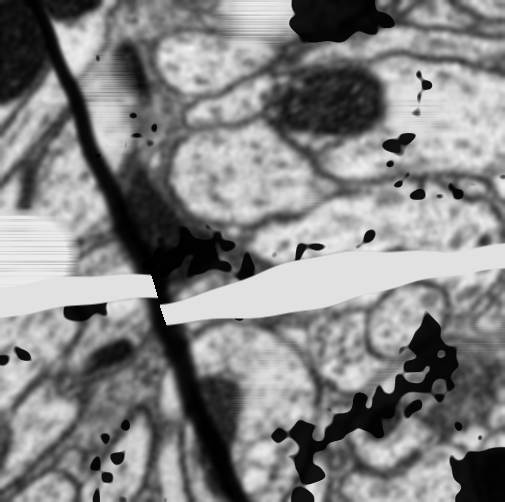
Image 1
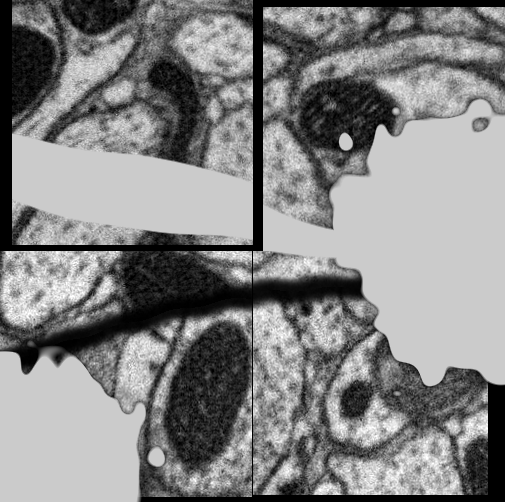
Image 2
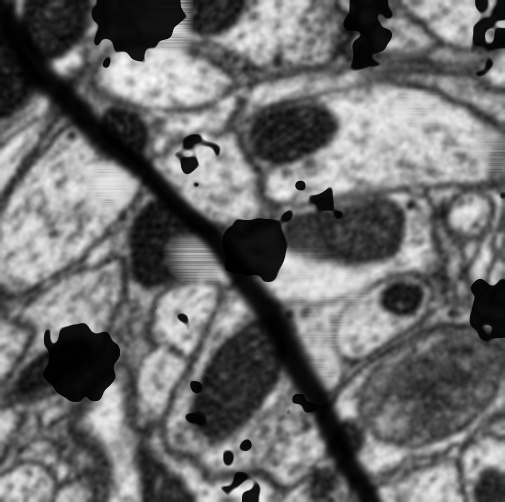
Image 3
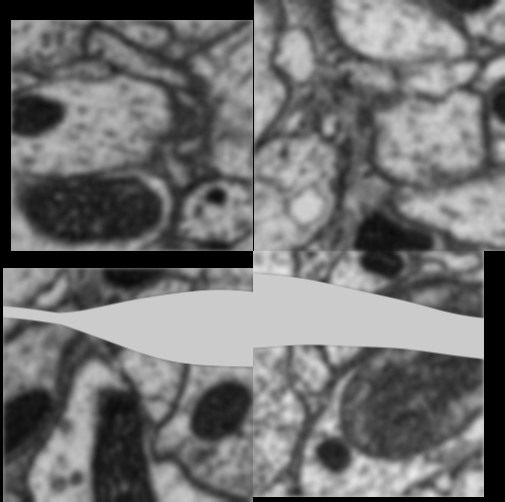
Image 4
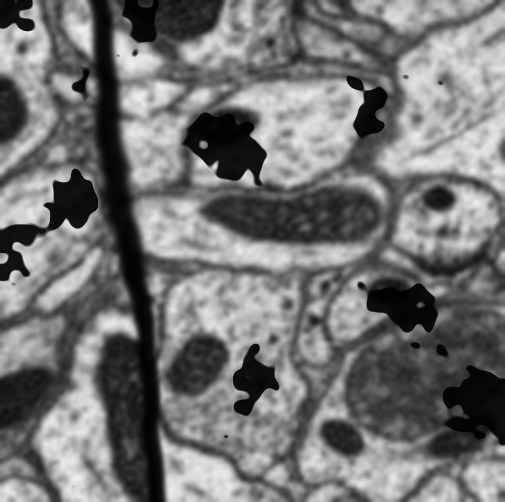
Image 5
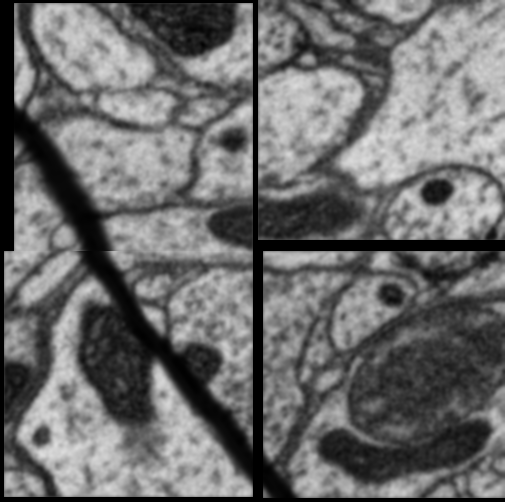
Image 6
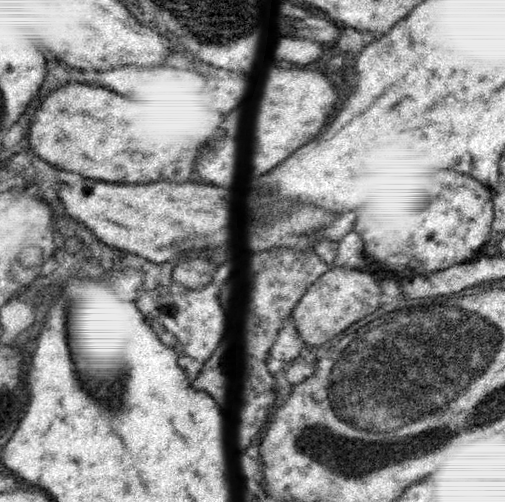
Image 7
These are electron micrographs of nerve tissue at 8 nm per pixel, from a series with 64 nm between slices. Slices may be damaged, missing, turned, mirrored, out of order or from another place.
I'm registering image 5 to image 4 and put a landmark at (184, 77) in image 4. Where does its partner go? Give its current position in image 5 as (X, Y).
(414, 74)

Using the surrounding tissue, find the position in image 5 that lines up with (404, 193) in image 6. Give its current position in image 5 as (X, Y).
(399, 199)

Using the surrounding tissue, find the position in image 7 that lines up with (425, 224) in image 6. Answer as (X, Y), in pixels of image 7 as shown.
(413, 228)

